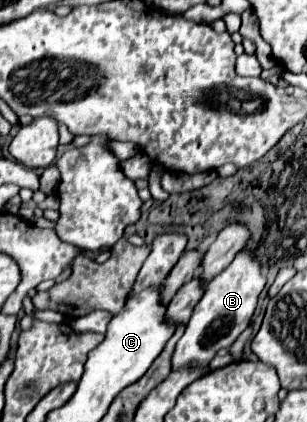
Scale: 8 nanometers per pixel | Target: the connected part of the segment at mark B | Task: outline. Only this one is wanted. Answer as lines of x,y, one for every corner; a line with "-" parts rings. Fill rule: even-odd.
242,249
234,257
234,261
224,269
224,273
218,273
206,285
206,293
202,301
194,307
194,313
186,323
186,331
176,345
172,357
172,369
180,369
190,361
198,361
204,367
216,357
220,349
232,347
232,343
240,337
240,333
250,325
252,313
258,303
258,295
262,293
264,285
266,285
266,273
262,271
260,261
250,249

